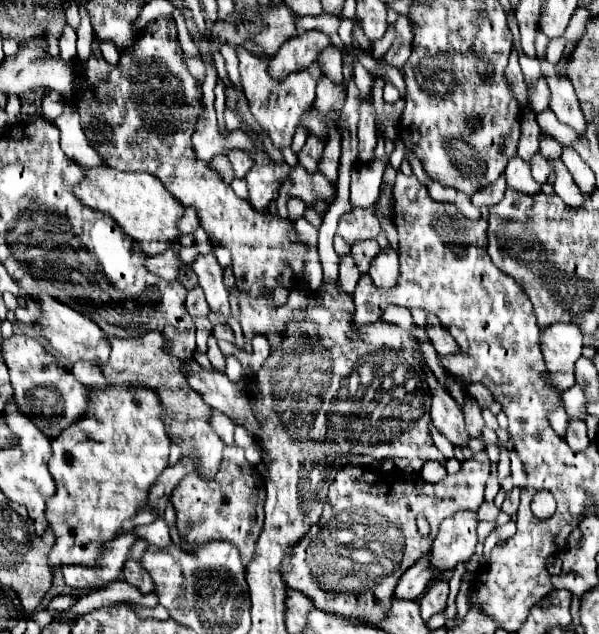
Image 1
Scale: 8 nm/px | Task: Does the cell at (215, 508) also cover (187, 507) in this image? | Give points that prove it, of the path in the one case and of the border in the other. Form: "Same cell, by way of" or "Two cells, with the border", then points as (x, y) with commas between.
Same cell, by way of (198, 517)

